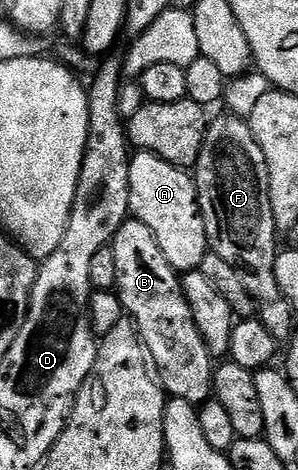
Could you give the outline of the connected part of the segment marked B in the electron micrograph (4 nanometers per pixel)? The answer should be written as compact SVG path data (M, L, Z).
M128 217L126 222L115 233L111 241L113 256L117 256L117 293L123 305L126 317L135 323L139 330L139 339L147 350L148 359L160 386L172 398L189 400L196 408L208 401L213 394L213 359L209 348L205 348L205 340L193 320L193 312L187 303L187 293L183 290L180 275L165 260L165 252L161 252L161 244L157 244L157 236L145 224Z

